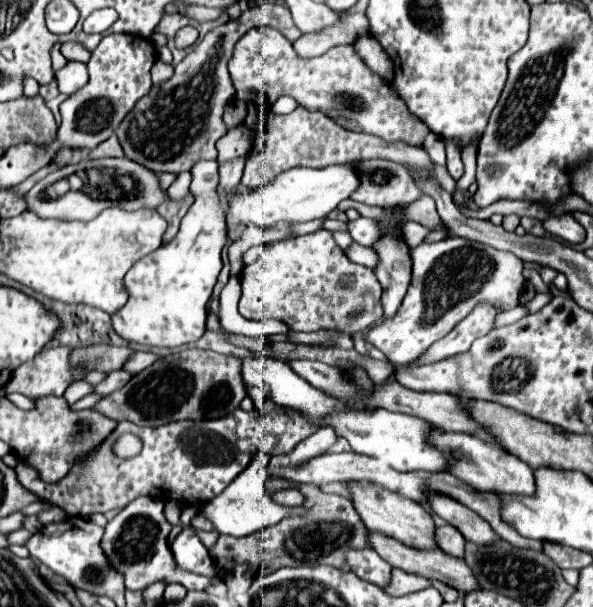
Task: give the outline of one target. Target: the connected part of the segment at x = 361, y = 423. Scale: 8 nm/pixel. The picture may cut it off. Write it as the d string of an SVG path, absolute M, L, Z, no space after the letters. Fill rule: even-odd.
M240 358L242 360L242 382L246 386L260 386L270 392L270 400L276 406L292 408L300 412L308 422L312 422L318 428L334 428L334 432L340 438L346 438L354 452L374 456L390 464L394 470L400 472L412 472L412 470L428 470L428 472L442 472L448 470L448 462L440 454L440 450L434 450L428 444L428 428L434 426L428 422L422 422L420 418L412 418L408 414L400 412L388 412L388 410L352 410L344 406L342 400L336 400L332 396L326 396L324 392L312 388L306 380L302 380L298 374L290 370L290 366L282 360L274 358Z

